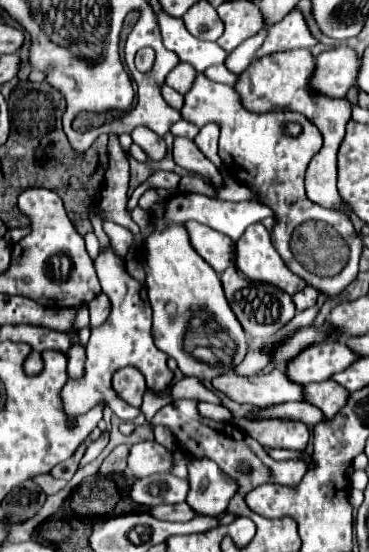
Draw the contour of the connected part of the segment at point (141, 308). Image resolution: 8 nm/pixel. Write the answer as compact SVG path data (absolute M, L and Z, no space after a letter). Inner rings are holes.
M111 245L99 249L99 255L95 259L95 269L97 269L97 277L101 281L101 289L111 299L113 309L111 309L107 323L91 328L93 333L87 343L85 377L67 381L67 385L63 387L63 405L65 405L67 415L75 417L75 415L81 415L81 411L91 409L91 405L105 401L121 421L133 421L141 413L141 409L123 403L123 399L119 399L115 395L115 391L111 387L111 375L127 365L133 365L139 370L144 370L147 385L154 392L160 393L160 389L165 391L171 385L174 374L167 366L168 356L163 351L159 351L154 344L151 334L152 310L149 307L149 299L147 299L147 287L143 283L135 281L127 273L125 261L113 251ZM131 327L133 327L133 331L131 331Z

